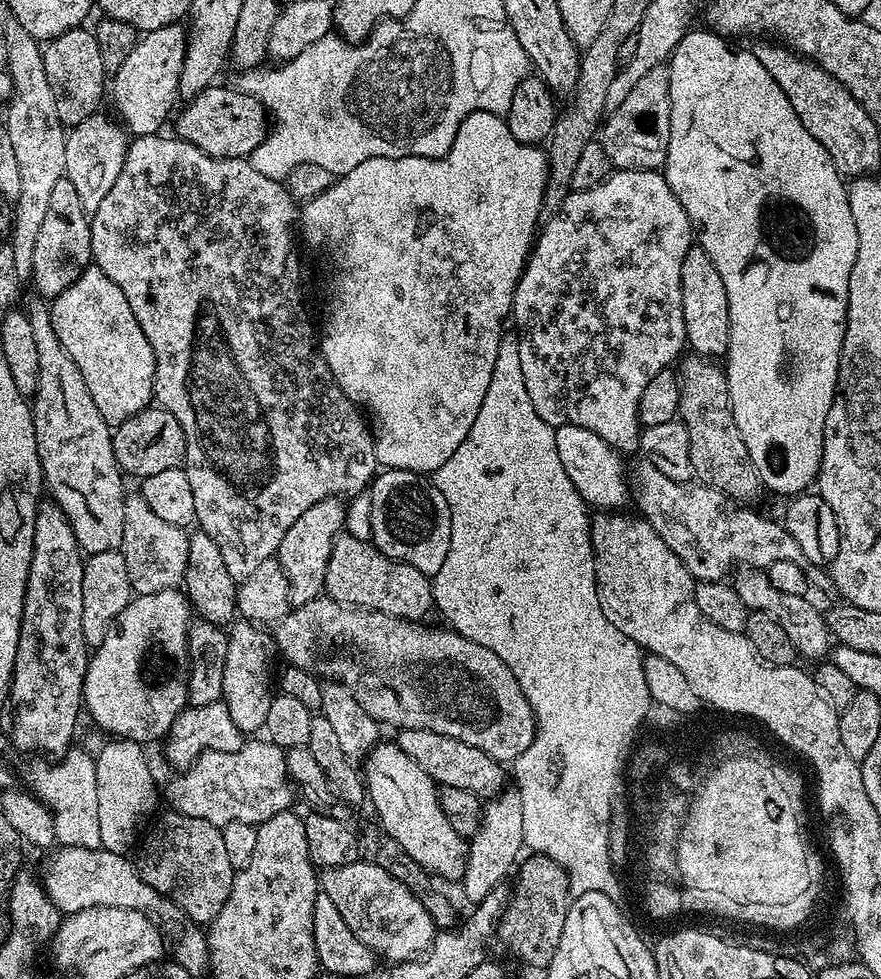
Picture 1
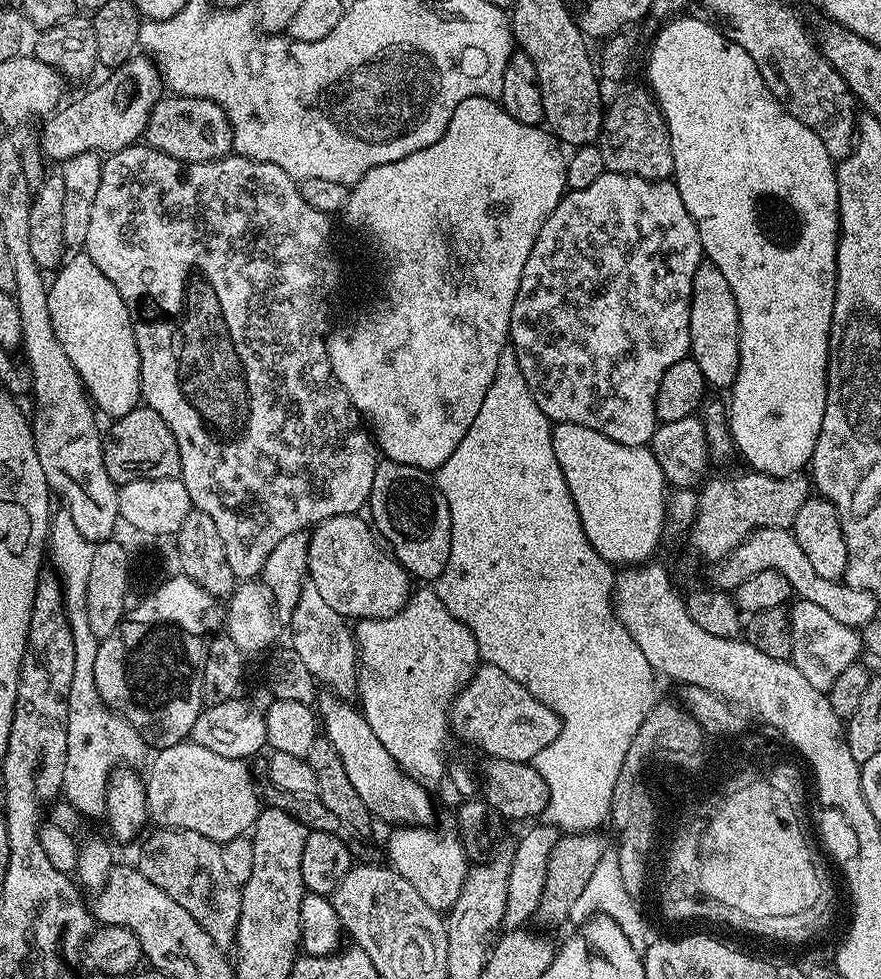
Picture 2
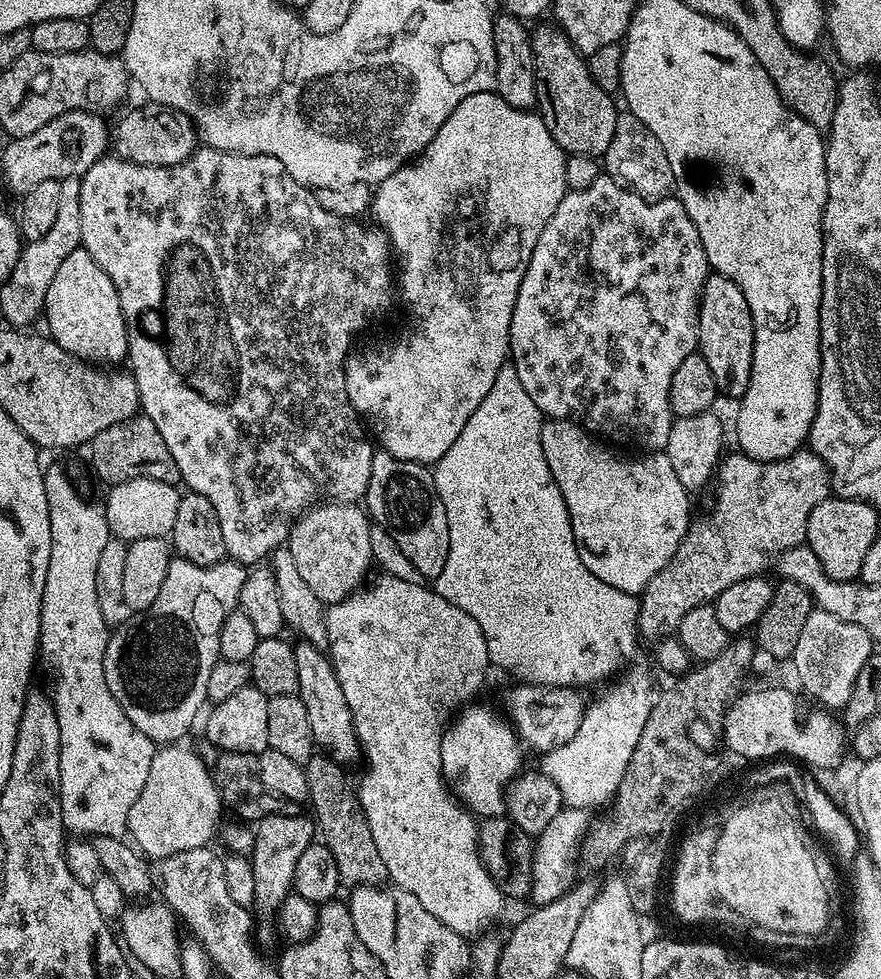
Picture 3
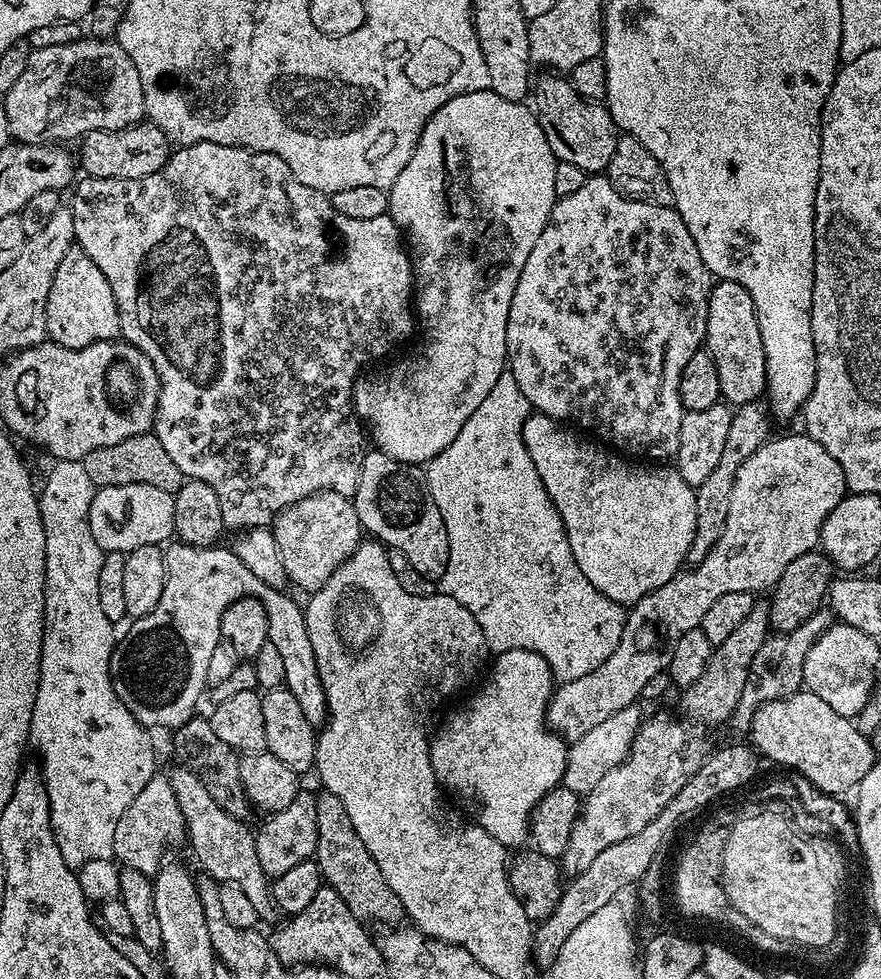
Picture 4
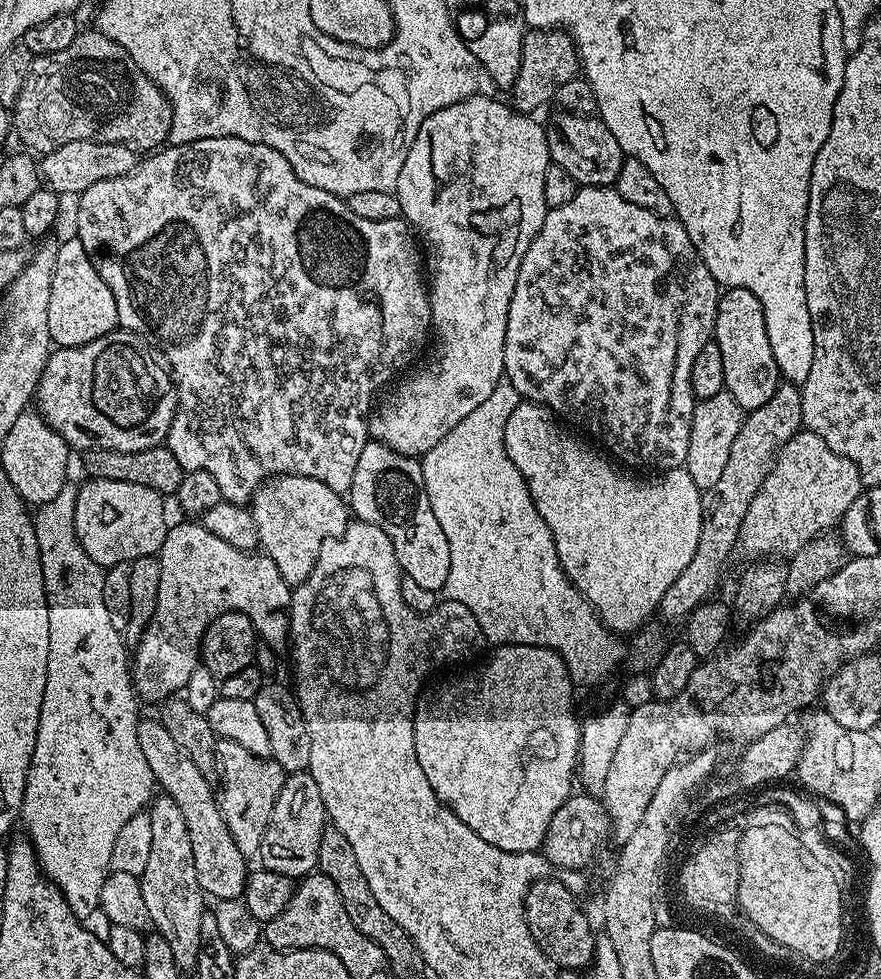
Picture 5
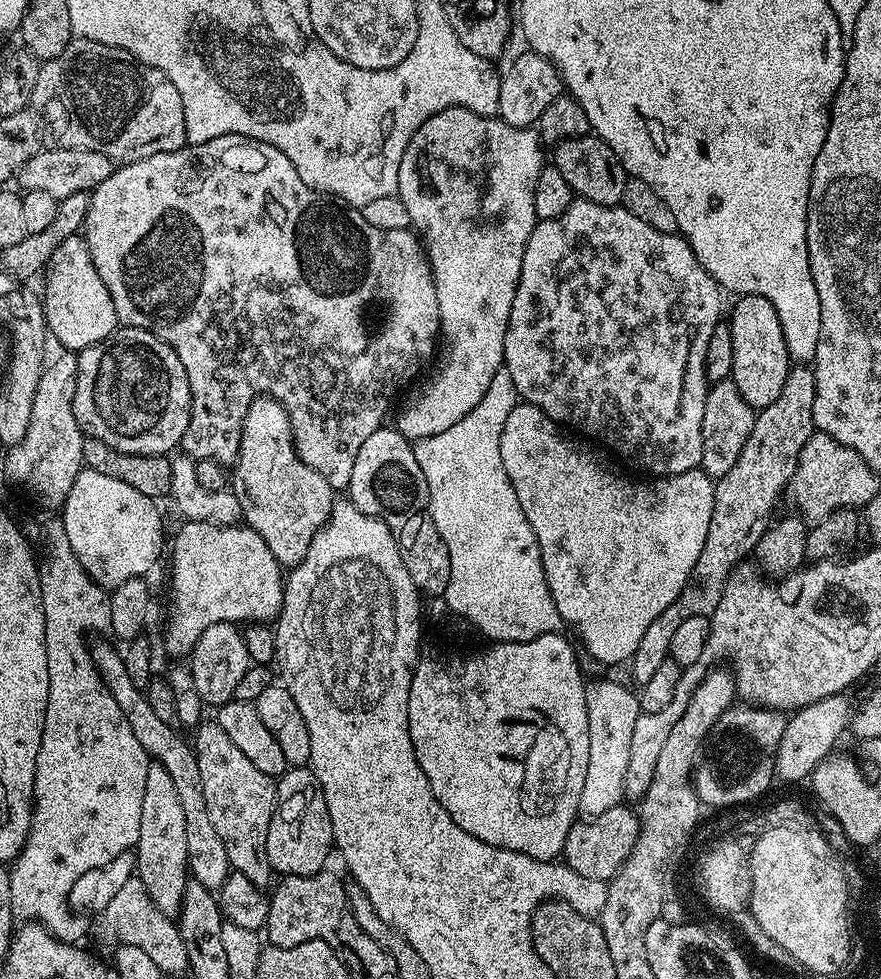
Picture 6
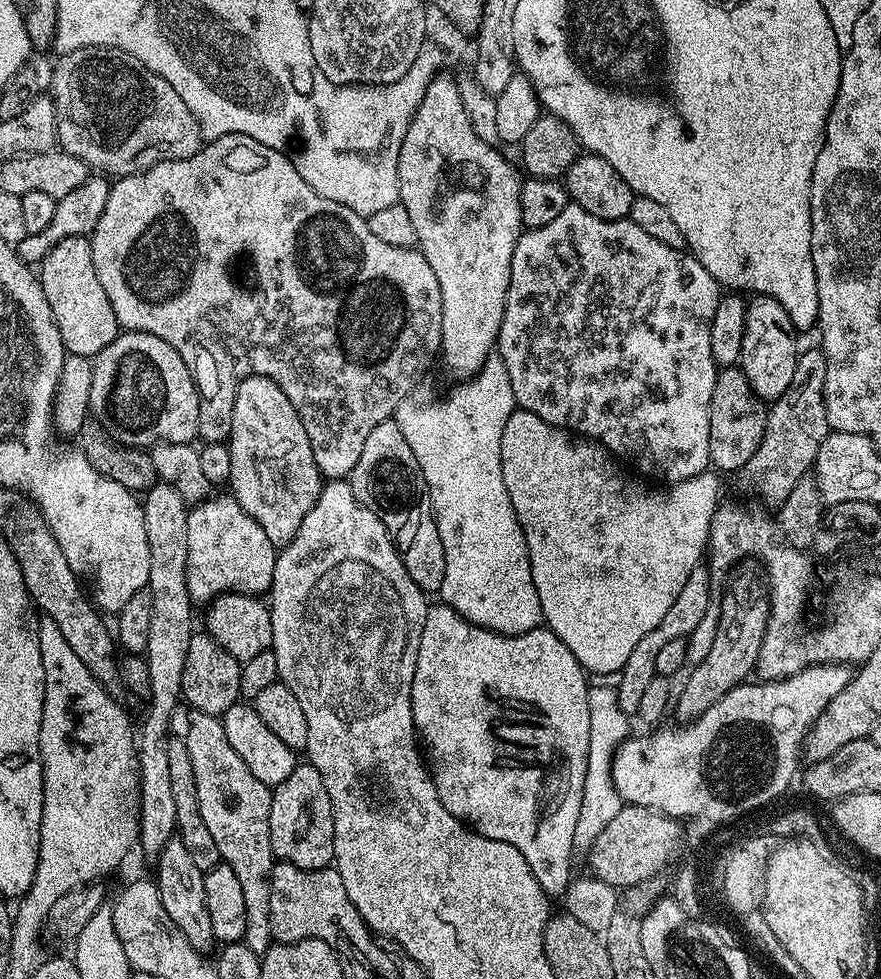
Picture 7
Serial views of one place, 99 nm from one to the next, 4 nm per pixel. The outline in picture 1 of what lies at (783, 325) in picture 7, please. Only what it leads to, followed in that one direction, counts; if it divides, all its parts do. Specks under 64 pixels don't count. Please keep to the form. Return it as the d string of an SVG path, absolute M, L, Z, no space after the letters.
M699 246L691 248L686 258L682 258L682 318L686 322L687 347L695 355L705 358L727 357L730 310L726 302L726 286L722 286L722 277L718 270L714 270L710 254L706 254L706 250Z

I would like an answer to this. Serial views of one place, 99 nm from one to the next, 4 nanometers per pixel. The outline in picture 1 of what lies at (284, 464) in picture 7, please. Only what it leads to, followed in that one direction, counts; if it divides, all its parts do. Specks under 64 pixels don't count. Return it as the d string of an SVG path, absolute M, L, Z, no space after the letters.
M348 535L337 536L330 550L324 592L339 604L368 608L372 612L390 614L403 620L423 621L424 615L428 611L431 613L434 608L430 577L422 570L414 570L414 566L400 564L394 558L382 554L371 539L359 540L356 536Z

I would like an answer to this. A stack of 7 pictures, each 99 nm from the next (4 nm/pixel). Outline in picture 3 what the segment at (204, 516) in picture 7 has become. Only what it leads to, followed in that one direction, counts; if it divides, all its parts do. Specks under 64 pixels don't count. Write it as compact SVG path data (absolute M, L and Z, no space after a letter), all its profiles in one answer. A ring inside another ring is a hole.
M172 558L154 604L145 612L129 615L109 635L104 659L106 686L110 686L110 694L118 698L118 706L122 706L126 718L130 718L130 722L134 722L134 726L138 726L138 730L142 730L153 744L168 746L183 741L180 739L191 730L200 707L206 704L206 682L210 682L210 670L221 659L220 631L226 618L237 611L245 575L245 565L227 558L209 568ZM300 642L294 647L294 666L298 674L298 695L302 706L306 706L310 734L314 734L317 749L323 750L341 766L349 766L355 760L359 761L362 756L360 740L356 736L346 694L342 694L342 686L338 686L331 659L317 645Z

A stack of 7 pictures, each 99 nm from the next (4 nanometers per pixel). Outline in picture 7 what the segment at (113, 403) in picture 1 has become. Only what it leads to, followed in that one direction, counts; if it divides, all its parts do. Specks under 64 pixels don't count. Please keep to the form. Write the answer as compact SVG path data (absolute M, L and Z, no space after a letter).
M88 236L62 238L62 242L58 242L58 246L40 261L38 279L46 294L46 302L50 302L65 353L95 358L120 335L122 329L114 314L114 306L110 298L106 298L102 282L98 282L98 270L94 270L92 241Z

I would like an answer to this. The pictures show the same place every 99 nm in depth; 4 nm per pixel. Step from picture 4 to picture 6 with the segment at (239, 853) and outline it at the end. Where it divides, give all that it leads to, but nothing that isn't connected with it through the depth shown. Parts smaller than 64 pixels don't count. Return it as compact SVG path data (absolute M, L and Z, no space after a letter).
M104 638L97 644L91 645L92 661L94 666L100 672L102 682L110 690L110 694L114 698L114 702L118 702L118 710L122 710L123 716L126 717L126 722L130 722L130 730L134 730L134 738L138 738L138 742L142 742L142 750L148 752L149 757L154 758L155 763L166 766L166 771L170 774L170 779L173 780L175 788L178 789L178 799L182 801L182 814L186 814L186 850L188 851L188 871L191 879L202 882L202 886L219 890L224 885L224 880L228 877L230 865L226 858L226 850L222 846L222 838L218 838L218 830L214 830L214 822L210 822L210 818L206 814L206 798L202 798L202 778L198 775L198 762L196 754L191 743L188 744L175 732L175 727L172 724L162 722L162 718L158 718L158 714L154 714L154 706L150 706L147 695L140 691L134 683L131 682L126 666L124 665L123 655L118 651L115 643L107 644Z

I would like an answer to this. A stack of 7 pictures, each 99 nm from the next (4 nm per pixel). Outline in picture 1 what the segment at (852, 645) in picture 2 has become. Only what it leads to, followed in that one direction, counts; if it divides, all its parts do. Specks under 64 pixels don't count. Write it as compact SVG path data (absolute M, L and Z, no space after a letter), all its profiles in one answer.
M751 566L741 567L735 573L735 576L734 587L738 598L742 598L742 602L746 602L749 610L765 612L770 614L770 618L777 620L782 626L782 630L786 630L786 634L790 637L790 642L794 642L796 651L801 657L809 656L812 662L816 662L829 655L830 633L825 613L823 611L819 612L808 601L809 597L807 595L782 594L770 582L767 571Z

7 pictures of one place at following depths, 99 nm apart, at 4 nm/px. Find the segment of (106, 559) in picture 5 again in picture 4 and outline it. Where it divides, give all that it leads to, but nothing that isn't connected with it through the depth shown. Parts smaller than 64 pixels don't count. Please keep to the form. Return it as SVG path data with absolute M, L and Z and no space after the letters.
M141 484L97 488L90 502L88 521L90 534L94 534L94 542L98 542L98 546L105 554L128 553L136 550L138 546L150 544L163 545L164 540L173 539L176 530L174 495L166 490L158 490L158 486L142 486Z

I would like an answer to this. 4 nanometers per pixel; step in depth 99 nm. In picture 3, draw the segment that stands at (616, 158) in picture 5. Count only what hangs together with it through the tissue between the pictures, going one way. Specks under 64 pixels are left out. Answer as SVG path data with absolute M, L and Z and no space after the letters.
M549 24L531 33L538 114L546 122L546 130L550 130L554 142L558 142L568 156L603 157L610 138L614 138L618 115L613 93L599 88L591 77L587 59L568 40L566 33Z

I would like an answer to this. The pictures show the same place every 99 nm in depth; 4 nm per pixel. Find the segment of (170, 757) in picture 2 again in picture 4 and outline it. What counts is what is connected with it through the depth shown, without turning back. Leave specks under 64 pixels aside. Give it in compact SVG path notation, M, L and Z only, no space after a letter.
M157 774L150 778L150 782L146 782L146 786L142 786L142 791L138 793L138 798L134 798L134 802L130 802L130 806L126 806L126 814L122 814L122 818L118 818L118 826L114 829L114 846L112 847L112 856L125 868L133 868L134 870L141 871L142 874L153 877L160 865L165 863L166 856L164 851L167 850L168 844L181 844L183 845L186 840L186 825L182 816L182 810L178 806L178 798L174 798L174 790L170 786L167 775Z

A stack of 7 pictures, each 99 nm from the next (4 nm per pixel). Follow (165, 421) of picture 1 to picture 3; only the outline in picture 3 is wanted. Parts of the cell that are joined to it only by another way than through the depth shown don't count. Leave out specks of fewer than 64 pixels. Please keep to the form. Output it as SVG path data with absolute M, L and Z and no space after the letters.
M143 414L131 416L129 420L118 422L102 434L98 434L90 442L92 448L92 468L104 486L130 482L134 478L150 478L154 482L166 482L179 485L181 483L178 462L174 462L174 454L162 442L162 434L158 434L158 426L150 422Z

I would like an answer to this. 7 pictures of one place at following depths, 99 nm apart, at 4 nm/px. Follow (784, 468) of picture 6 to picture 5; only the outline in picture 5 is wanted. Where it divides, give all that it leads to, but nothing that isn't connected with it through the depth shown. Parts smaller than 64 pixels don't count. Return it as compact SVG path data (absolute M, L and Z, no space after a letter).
M782 382L770 402L758 406L758 410L747 413L742 422L742 430L734 438L734 446L730 446L730 459L722 470L718 482L702 492L702 530L698 534L698 546L694 549L694 558L690 558L686 570L678 574L674 586L666 590L658 609L659 615L668 620L683 621L695 608L703 604L713 595L712 592L720 584L720 575L732 556L737 551L742 530L742 518L746 518L746 510L750 510L750 502L754 494L762 486L776 453L794 434L801 431L802 398L797 385Z

